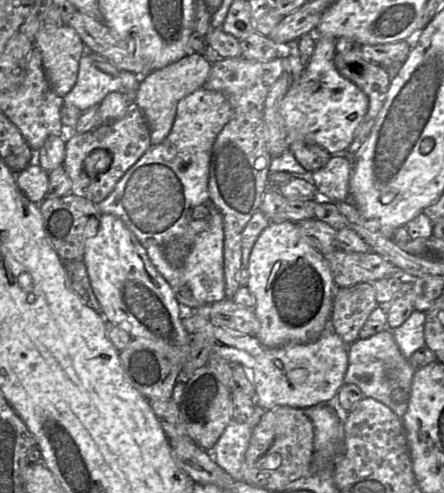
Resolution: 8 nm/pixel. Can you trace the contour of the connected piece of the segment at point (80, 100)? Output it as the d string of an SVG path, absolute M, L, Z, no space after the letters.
M86 51L82 56L77 81L63 97L63 105L74 106L82 113L98 105L111 92L127 95L122 79L98 69L89 54Z

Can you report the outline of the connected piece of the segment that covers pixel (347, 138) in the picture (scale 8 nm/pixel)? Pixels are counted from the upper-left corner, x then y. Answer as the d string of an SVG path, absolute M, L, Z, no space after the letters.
M318 37L313 55L307 61L301 77L292 82L279 112L287 131L287 143L305 140L324 148L330 155L347 154L355 132L367 113L369 100L354 83L339 74L334 63L336 41Z

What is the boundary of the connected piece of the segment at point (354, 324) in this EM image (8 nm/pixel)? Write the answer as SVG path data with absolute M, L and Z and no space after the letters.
M373 283L337 289L329 322L343 342L350 345L361 339L359 332L377 306Z

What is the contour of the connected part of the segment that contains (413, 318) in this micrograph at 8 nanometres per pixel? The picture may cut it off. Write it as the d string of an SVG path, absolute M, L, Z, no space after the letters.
M413 311L401 326L393 330L396 344L406 359L409 359L415 351L425 347L425 321L425 313Z

